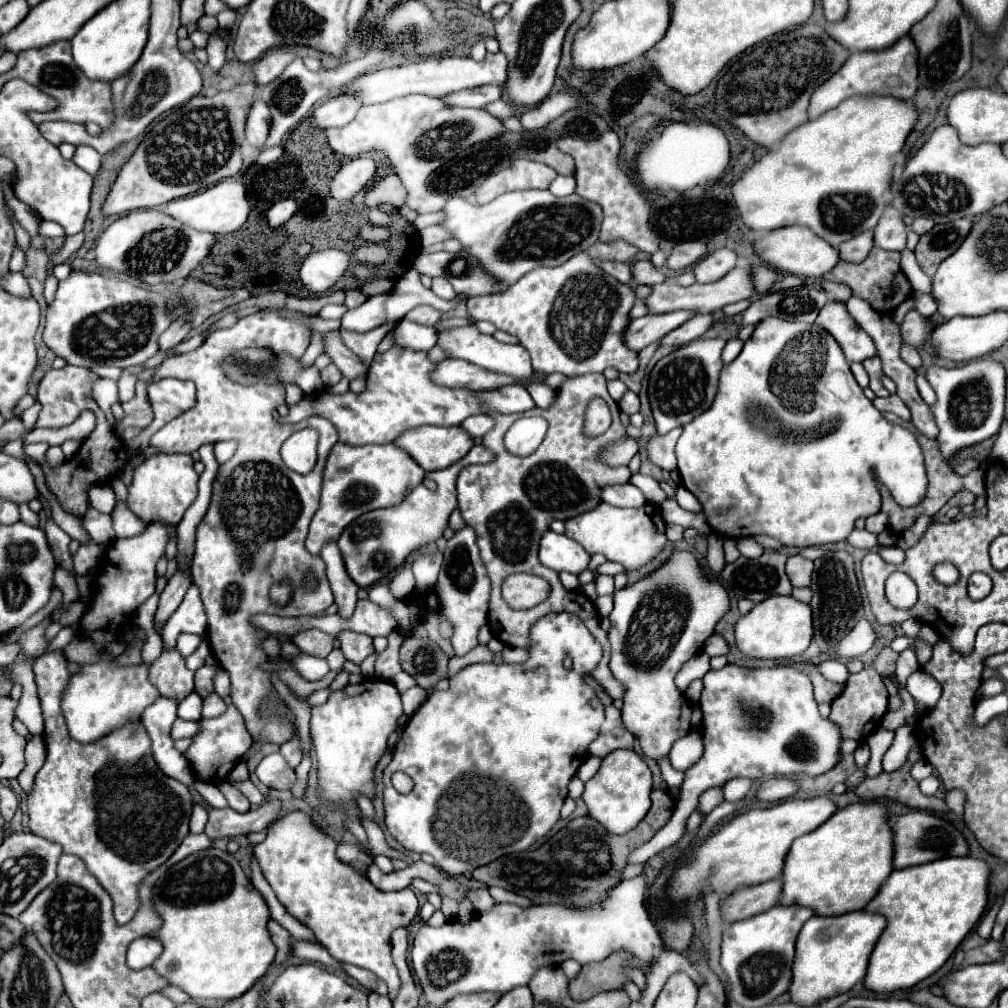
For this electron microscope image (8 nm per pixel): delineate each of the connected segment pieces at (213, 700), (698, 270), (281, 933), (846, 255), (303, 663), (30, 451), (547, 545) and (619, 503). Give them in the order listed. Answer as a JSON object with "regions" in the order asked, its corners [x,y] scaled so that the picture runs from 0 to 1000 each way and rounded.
{"regions":[[[[207,688],[203,693],[201,693],[201,711],[209,713],[209,711],[217,711],[225,705],[225,699],[223,695],[215,689],[215,688]]],[[[715,245],[715,247],[709,247],[705,253],[697,255],[691,263],[688,263],[688,271],[691,281],[707,281],[719,275],[729,263],[731,263],[729,249]]],[[[267,912],[267,928],[275,939],[275,949],[273,949],[273,955],[281,955],[283,949],[287,947],[287,936],[291,934],[287,924],[281,922],[273,912]]],[[[858,229],[858,231],[834,241],[832,255],[834,255],[834,259],[840,259],[840,261],[854,261],[862,253],[864,247],[866,247],[866,229]]],[[[299,648],[297,652],[291,652],[289,656],[291,656],[293,664],[295,664],[303,674],[307,674],[307,676],[315,676],[327,666],[322,654],[309,652],[309,650],[303,650],[303,648]]],[[[29,439],[29,441],[25,441],[25,449],[29,453],[33,453],[35,457],[39,457],[41,463],[45,463],[45,447],[47,447],[45,439]]],[[[543,527],[537,535],[535,555],[537,559],[541,559],[551,566],[564,566],[574,570],[576,566],[584,564],[586,551],[563,531],[553,531],[549,527]]],[[[626,479],[600,483],[596,489],[596,495],[604,501],[610,501],[610,503],[638,503],[642,499],[638,487]]]]}

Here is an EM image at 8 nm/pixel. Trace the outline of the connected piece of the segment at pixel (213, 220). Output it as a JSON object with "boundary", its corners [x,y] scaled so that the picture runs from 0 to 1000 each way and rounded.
{"boundary":[[[221,178],[215,184],[199,189],[199,191],[168,199],[168,201],[160,203],[158,209],[170,213],[172,217],[180,217],[180,221],[188,221],[188,225],[191,225],[195,229],[223,233],[223,231],[235,229],[245,219],[249,205],[247,205],[247,199],[243,195],[243,186],[237,180]]]}

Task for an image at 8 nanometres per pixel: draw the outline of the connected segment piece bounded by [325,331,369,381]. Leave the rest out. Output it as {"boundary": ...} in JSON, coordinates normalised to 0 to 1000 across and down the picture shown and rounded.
{"boundary":[[[332,328],[322,330],[322,350],[330,356],[330,360],[338,366],[338,370],[344,376],[354,376],[354,374],[364,374],[366,364],[362,362],[362,358],[354,352],[350,352],[350,348],[346,348],[338,336],[334,334]]]}

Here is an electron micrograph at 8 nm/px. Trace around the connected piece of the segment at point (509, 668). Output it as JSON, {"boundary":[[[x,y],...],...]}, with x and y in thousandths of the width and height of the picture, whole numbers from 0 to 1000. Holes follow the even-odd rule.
{"boundary":[[[549,608],[549,610],[541,610],[541,614],[533,614],[533,618],[525,624],[523,646],[525,646],[525,654],[521,658],[509,658],[509,660],[503,660],[503,658],[469,658],[469,660],[463,660],[461,664],[457,664],[453,670],[445,672],[445,684],[443,686],[430,686],[424,691],[424,695],[406,713],[406,717],[400,723],[398,735],[390,743],[390,753],[380,765],[382,818],[384,818],[386,826],[404,844],[430,848],[432,856],[445,868],[459,868],[459,866],[465,866],[465,864],[469,864],[477,858],[487,856],[489,850],[521,844],[531,834],[541,830],[545,826],[545,822],[555,814],[555,805],[557,805],[557,799],[563,791],[563,779],[564,779],[566,771],[572,767],[572,763],[580,757],[582,741],[584,741],[584,737],[588,737],[588,733],[592,733],[592,725],[596,723],[596,717],[600,715],[600,701],[598,701],[596,693],[592,691],[590,684],[580,678],[580,672],[584,670],[584,666],[588,666],[588,662],[592,662],[592,658],[596,656],[598,646],[596,646],[596,640],[588,634],[588,630],[584,630],[584,624],[580,622],[580,618],[576,618],[576,614],[572,614],[572,610]],[[563,648],[568,652],[566,664],[559,662],[559,652]],[[392,765],[400,765],[412,775],[412,781],[410,781],[408,787],[398,789],[390,783],[388,769]]]}

